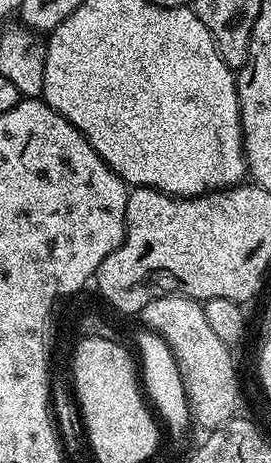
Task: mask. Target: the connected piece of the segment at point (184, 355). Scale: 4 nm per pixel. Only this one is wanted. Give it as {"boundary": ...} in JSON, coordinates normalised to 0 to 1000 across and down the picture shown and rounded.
{"boundary":[[[620,637],[535,654],[520,678],[524,698],[576,719],[624,749],[668,806],[705,909],[749,931],[812,927],[830,911],[871,898],[867,873],[882,866],[882,814],[867,808],[856,756],[790,719],[738,652],[708,641]]]}

